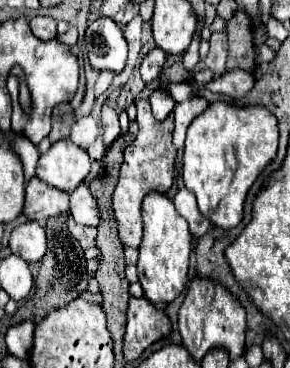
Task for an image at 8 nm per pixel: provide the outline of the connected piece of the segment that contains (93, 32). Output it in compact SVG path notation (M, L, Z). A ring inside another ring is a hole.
M99 17L85 31L89 63L97 71L121 73L127 61L127 43L123 31L109 17Z

